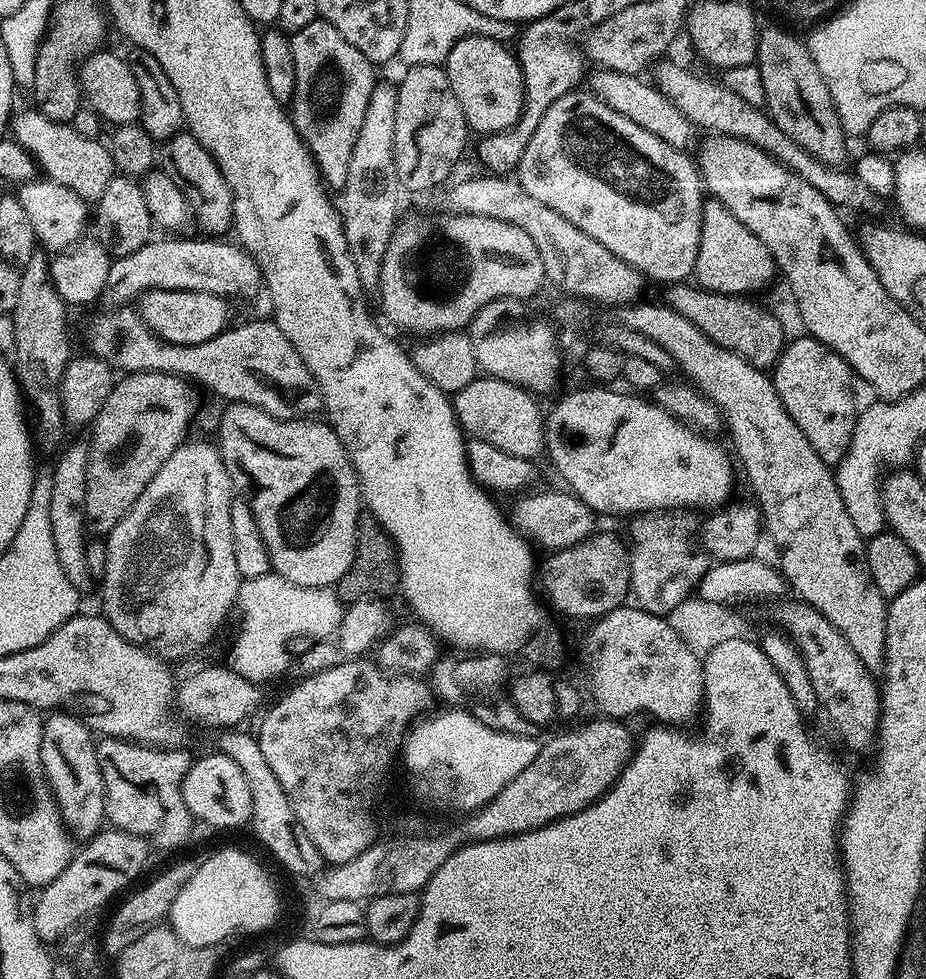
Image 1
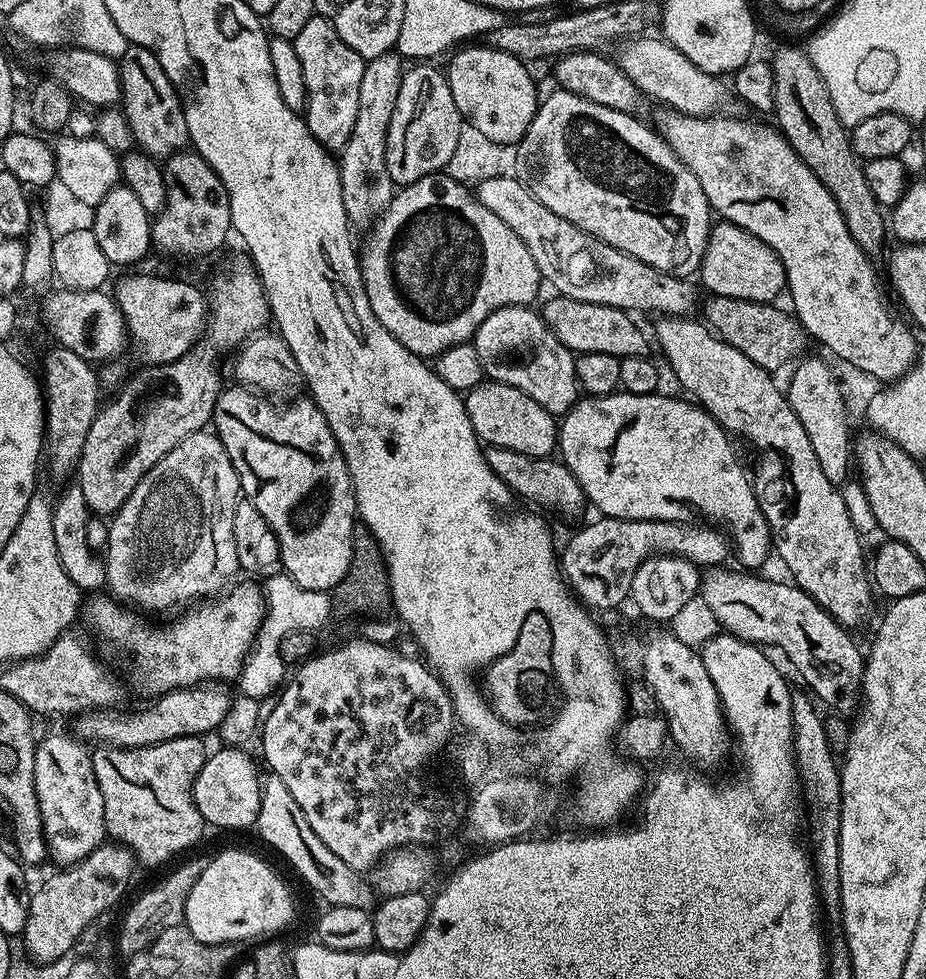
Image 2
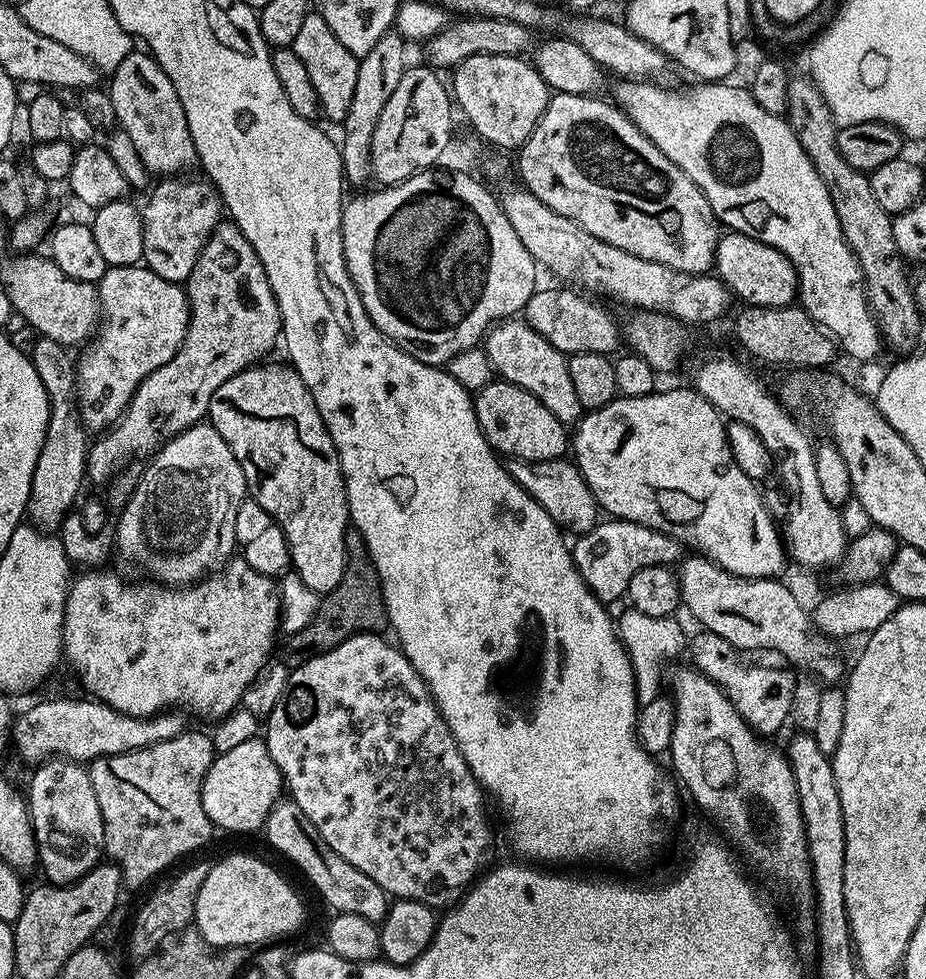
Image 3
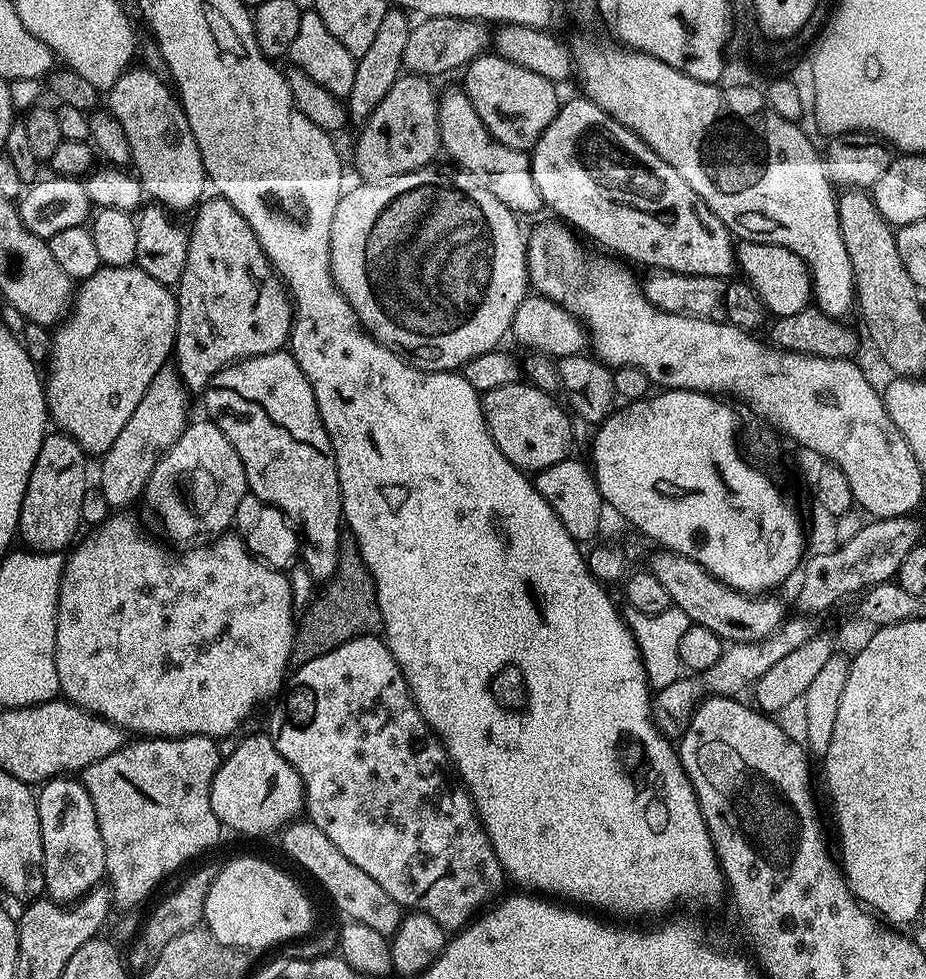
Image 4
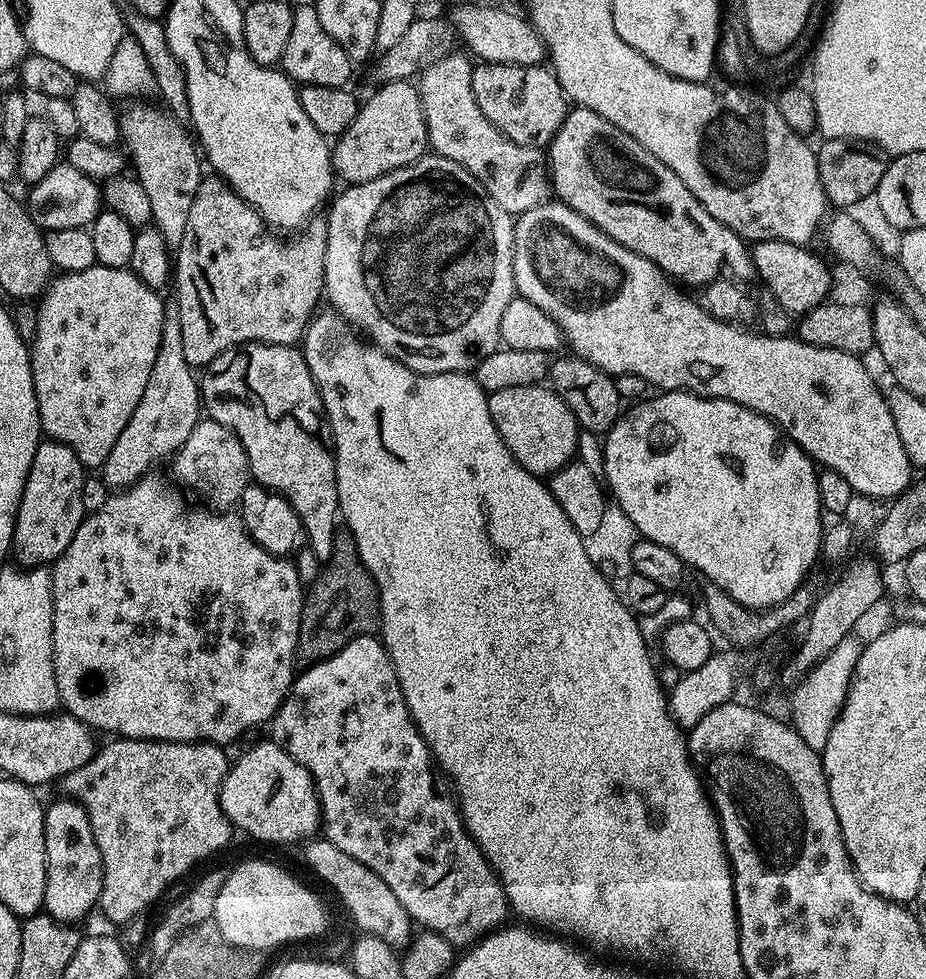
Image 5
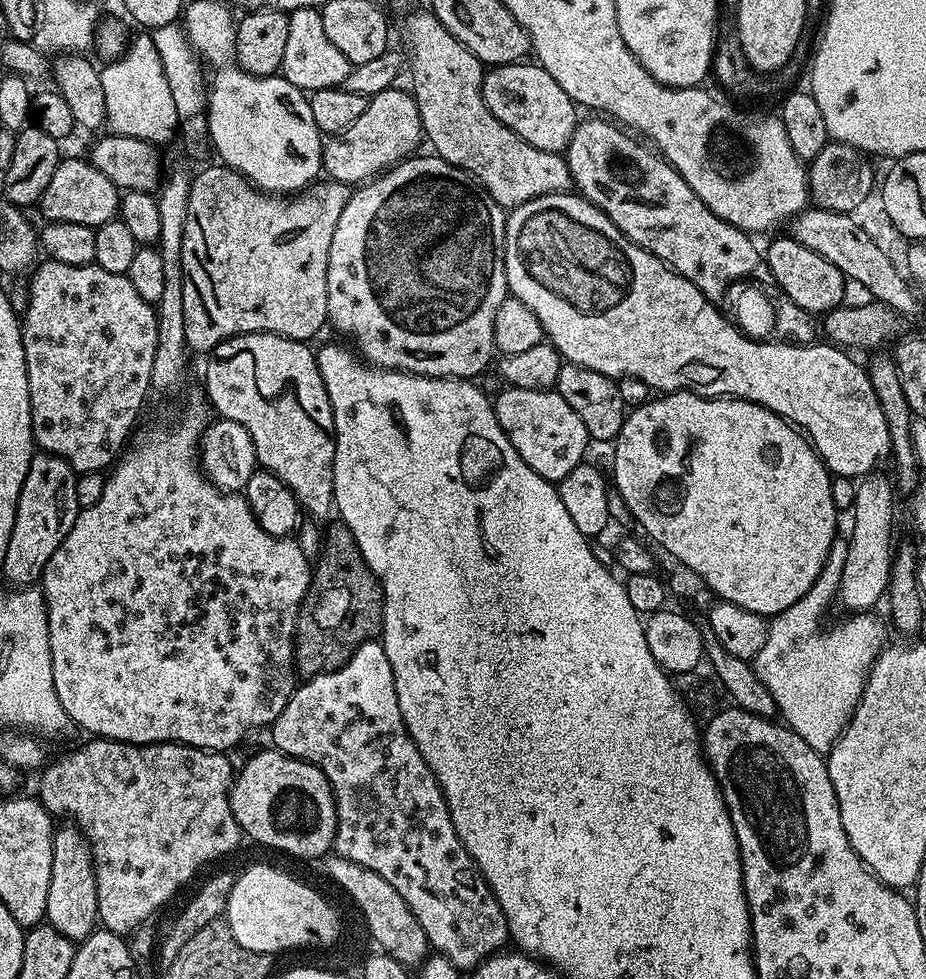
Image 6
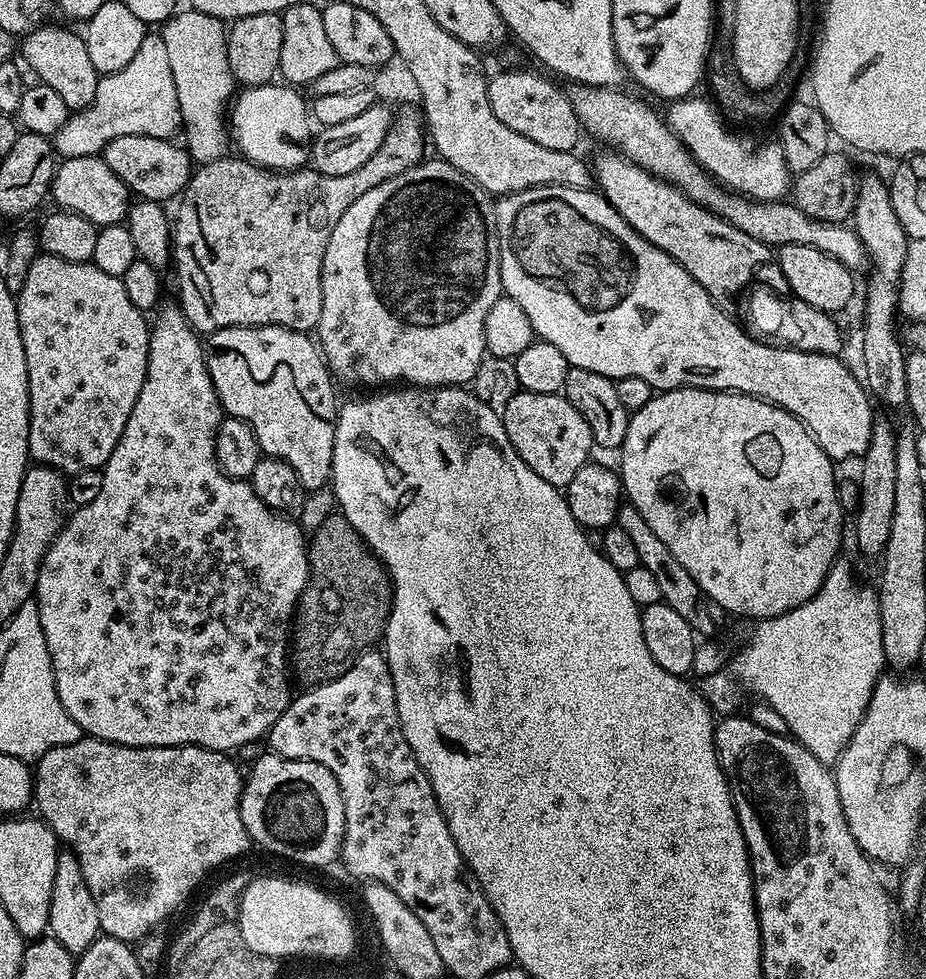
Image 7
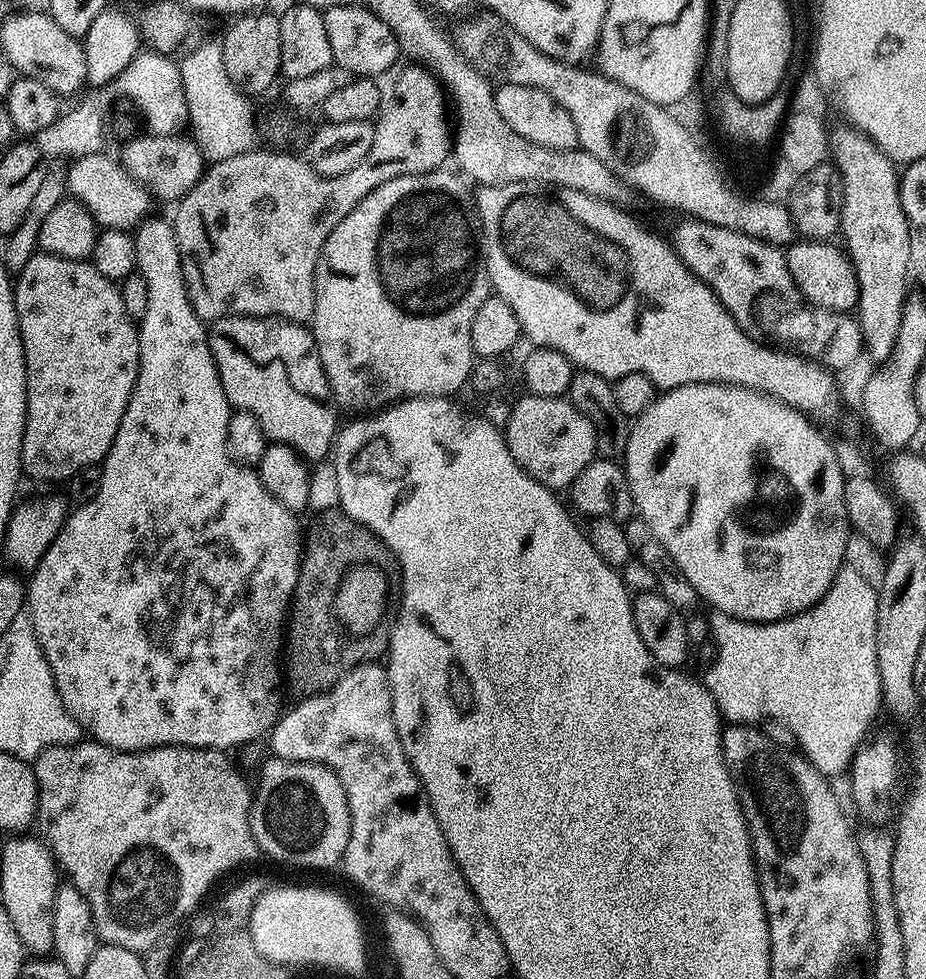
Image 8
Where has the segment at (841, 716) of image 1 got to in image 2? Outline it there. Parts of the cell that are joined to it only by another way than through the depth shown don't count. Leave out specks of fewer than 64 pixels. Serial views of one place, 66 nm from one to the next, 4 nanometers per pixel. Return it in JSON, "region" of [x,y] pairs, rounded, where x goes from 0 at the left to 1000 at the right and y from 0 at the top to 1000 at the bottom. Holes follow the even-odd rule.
{"region":[[[769,578],[756,593],[754,609],[767,619],[776,640],[809,658],[835,658],[855,677],[856,684],[873,698],[871,706],[891,724],[898,723],[894,725],[902,730],[919,732],[931,714],[935,673],[931,662],[929,666],[928,660],[920,655],[921,647],[859,596],[824,592],[816,588],[821,586],[798,583],[789,584],[786,578]]]}

